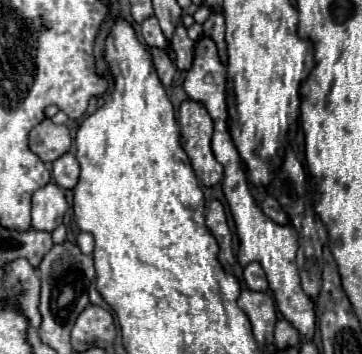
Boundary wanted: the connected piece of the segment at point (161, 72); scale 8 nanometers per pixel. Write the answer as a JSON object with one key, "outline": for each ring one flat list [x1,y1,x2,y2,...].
{"outline":[[152,48,152,58,154,58,154,66,158,70,158,76,164,84,164,88,172,88,172,78,176,74,176,66,174,62,168,58,168,54,164,50,158,50,158,48]]}

